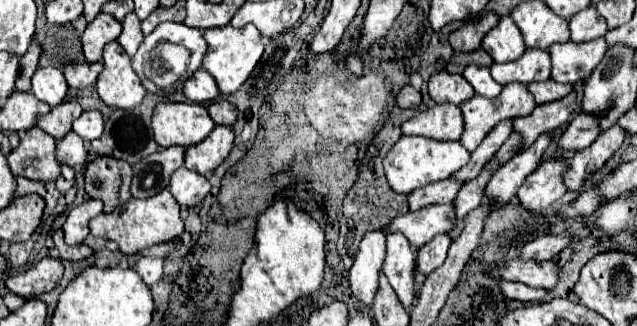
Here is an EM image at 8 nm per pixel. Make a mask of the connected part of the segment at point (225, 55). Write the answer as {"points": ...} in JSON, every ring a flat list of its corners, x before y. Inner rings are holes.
{"points":[[226,25,226,27,216,27,216,29,204,31,204,39,208,41,208,53,202,61,202,67,216,79,220,93,226,93,226,95,236,93,240,89,240,85,250,77,252,69,256,67,256,63,260,61,260,57,264,53,260,31,254,25,246,25,242,29,234,29,230,25]]}

